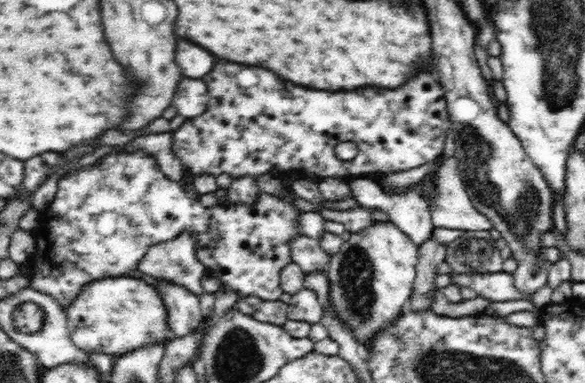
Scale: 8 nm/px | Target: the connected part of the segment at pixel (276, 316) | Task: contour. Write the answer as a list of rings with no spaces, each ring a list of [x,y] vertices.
[[[257,296],[239,297],[234,309],[258,319],[260,322],[274,323],[284,327],[287,321],[287,308],[285,302],[279,300],[262,300]]]

